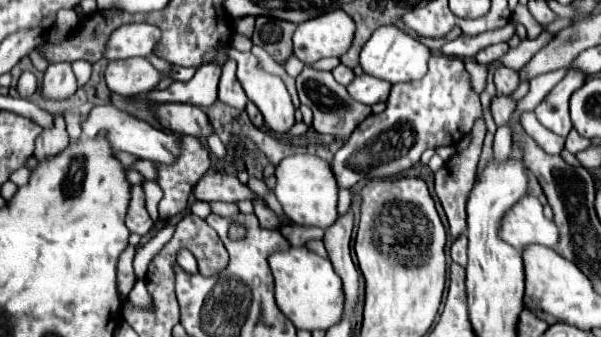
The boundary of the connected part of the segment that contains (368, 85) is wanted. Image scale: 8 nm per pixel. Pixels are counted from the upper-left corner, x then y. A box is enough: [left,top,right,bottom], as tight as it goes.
[347,73,391,105]

